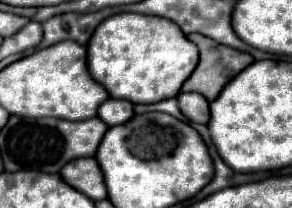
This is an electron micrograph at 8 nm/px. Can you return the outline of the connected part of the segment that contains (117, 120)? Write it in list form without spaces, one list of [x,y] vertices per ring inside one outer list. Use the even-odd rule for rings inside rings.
[[[108,99],[100,109],[98,109],[98,117],[108,125],[108,127],[114,127],[114,125],[122,125],[126,123],[130,117],[134,115],[134,105],[130,101],[124,101],[124,99]]]

